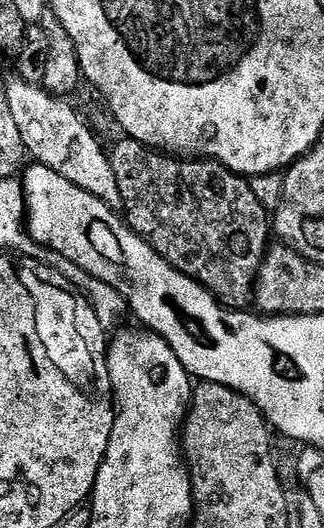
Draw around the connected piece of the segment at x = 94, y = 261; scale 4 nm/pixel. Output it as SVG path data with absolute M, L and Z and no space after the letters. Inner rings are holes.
M42 164L30 165L20 180L26 200L26 228L31 238L55 256L69 260L112 286L112 259L104 259L104 215L100 215L100 207L106 201ZM84 199L96 203L96 207L84 207ZM104 267L108 267L108 271L104 271Z

